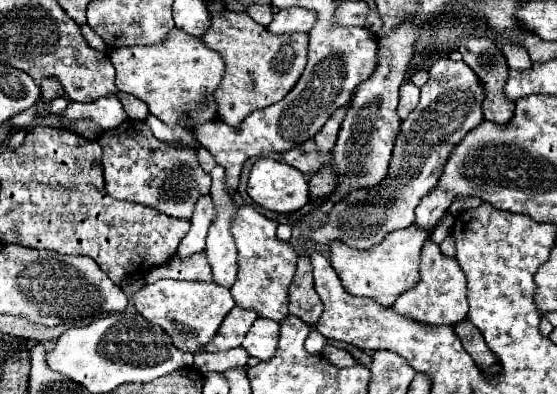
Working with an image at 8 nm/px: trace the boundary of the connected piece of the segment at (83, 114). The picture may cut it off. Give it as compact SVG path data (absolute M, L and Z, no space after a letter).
M105 96L105 98L89 102L89 104L71 102L67 106L67 110L61 114L61 120L65 120L65 122L83 120L83 118L97 122L103 130L111 130L111 128L117 128L127 118L127 114L125 114L121 102L117 100L117 96Z

